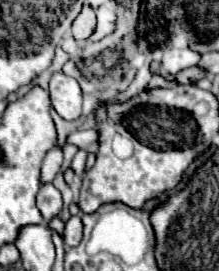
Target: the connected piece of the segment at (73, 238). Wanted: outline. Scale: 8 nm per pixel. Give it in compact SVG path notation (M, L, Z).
M71 216L71 220L65 224L63 242L65 242L67 246L77 246L81 238L83 238L83 224L81 224L81 216Z

